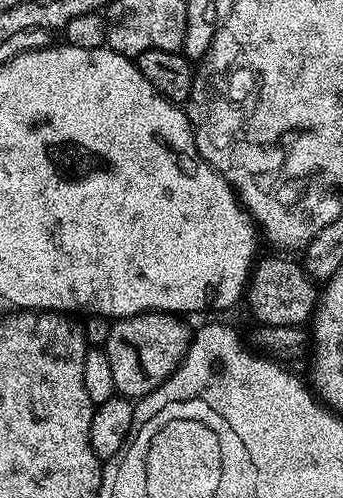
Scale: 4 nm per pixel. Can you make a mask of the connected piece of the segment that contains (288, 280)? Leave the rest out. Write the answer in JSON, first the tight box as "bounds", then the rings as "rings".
{"bounds":[247,256,319,326],"rings":[[[288,256],[264,257],[254,266],[247,286],[249,309],[264,325],[304,326],[316,314],[319,304],[319,285],[300,264],[288,261]]]}

